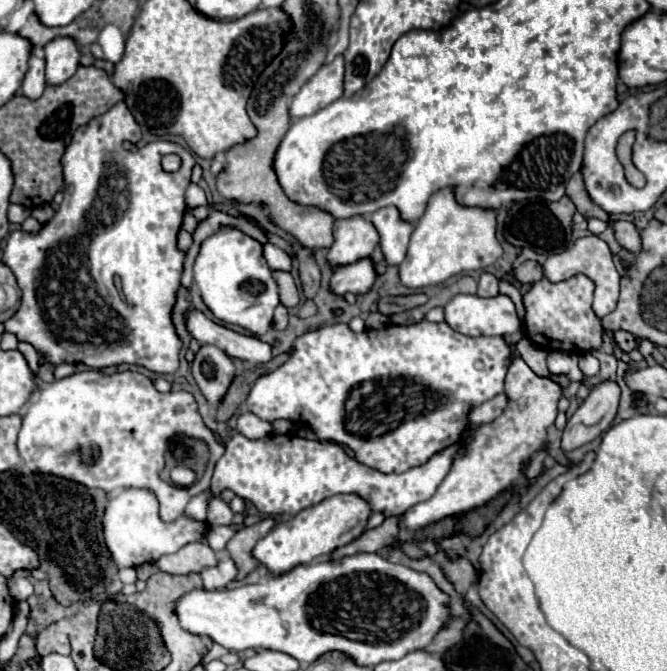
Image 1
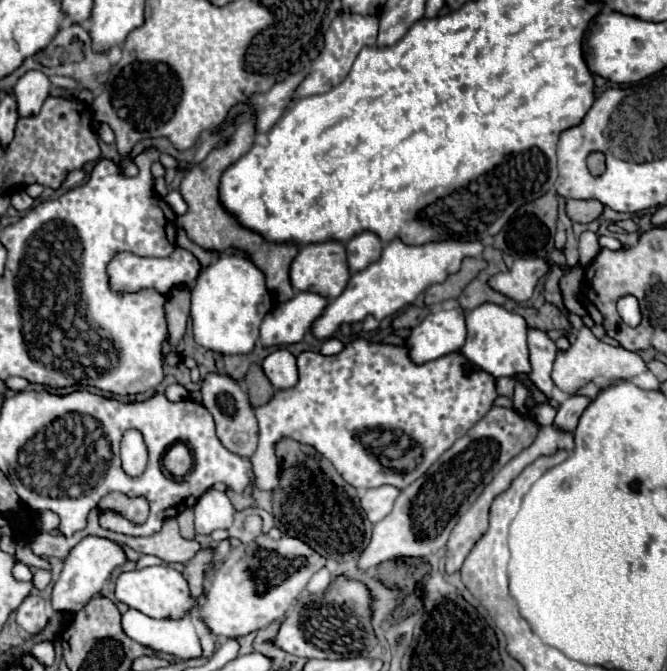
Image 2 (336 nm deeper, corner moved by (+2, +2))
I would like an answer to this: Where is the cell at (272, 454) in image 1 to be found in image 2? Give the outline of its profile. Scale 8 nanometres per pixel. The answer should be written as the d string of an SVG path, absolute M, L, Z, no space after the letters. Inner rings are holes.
M380 486L380 488L366 490L366 494L362 496L362 508L366 512L366 518L372 524L382 520L392 510L398 494L400 494L400 490L394 486Z

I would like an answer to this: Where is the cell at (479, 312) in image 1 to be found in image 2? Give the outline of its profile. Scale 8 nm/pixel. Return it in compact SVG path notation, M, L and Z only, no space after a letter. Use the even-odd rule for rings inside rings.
M458 306L430 312L406 338L406 350L414 364L426 364L458 352L466 340L464 312Z

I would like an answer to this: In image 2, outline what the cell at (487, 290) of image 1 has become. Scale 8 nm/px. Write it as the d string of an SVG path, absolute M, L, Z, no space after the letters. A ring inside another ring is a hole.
M482 304L470 312L466 312L466 344L458 350L466 364L476 370L484 370L494 378L528 374L527 332L528 325L520 314L508 312L498 304Z

